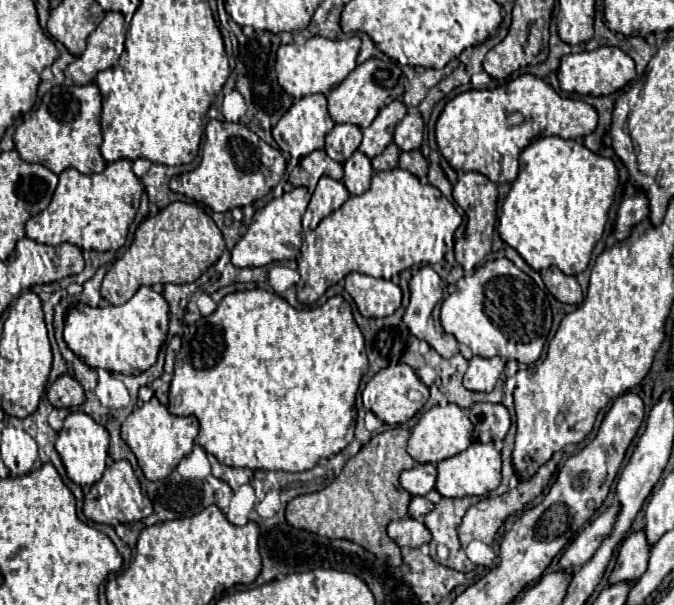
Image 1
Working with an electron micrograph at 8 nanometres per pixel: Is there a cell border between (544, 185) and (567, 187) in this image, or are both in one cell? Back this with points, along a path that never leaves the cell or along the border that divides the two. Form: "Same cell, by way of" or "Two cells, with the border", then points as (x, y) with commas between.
Same cell, by way of (553, 190)

